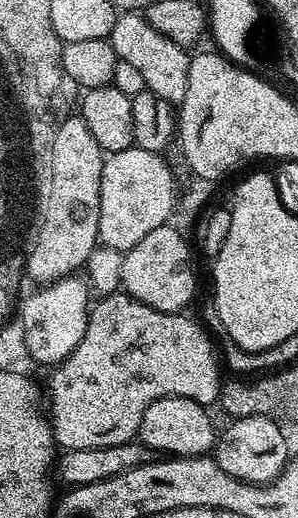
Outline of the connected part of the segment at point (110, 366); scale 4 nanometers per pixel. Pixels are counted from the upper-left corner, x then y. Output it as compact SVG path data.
M124 290L103 295L98 301L90 309L90 321L84 338L80 338L80 346L60 361L55 367L58 369L50 376L48 419L59 449L93 450L96 446L131 443L140 430L144 410L148 410L156 398L192 398L192 402L203 406L219 403L224 383L220 356L214 353L209 334L190 314L152 310L152 306L144 306L144 302L132 298Z

